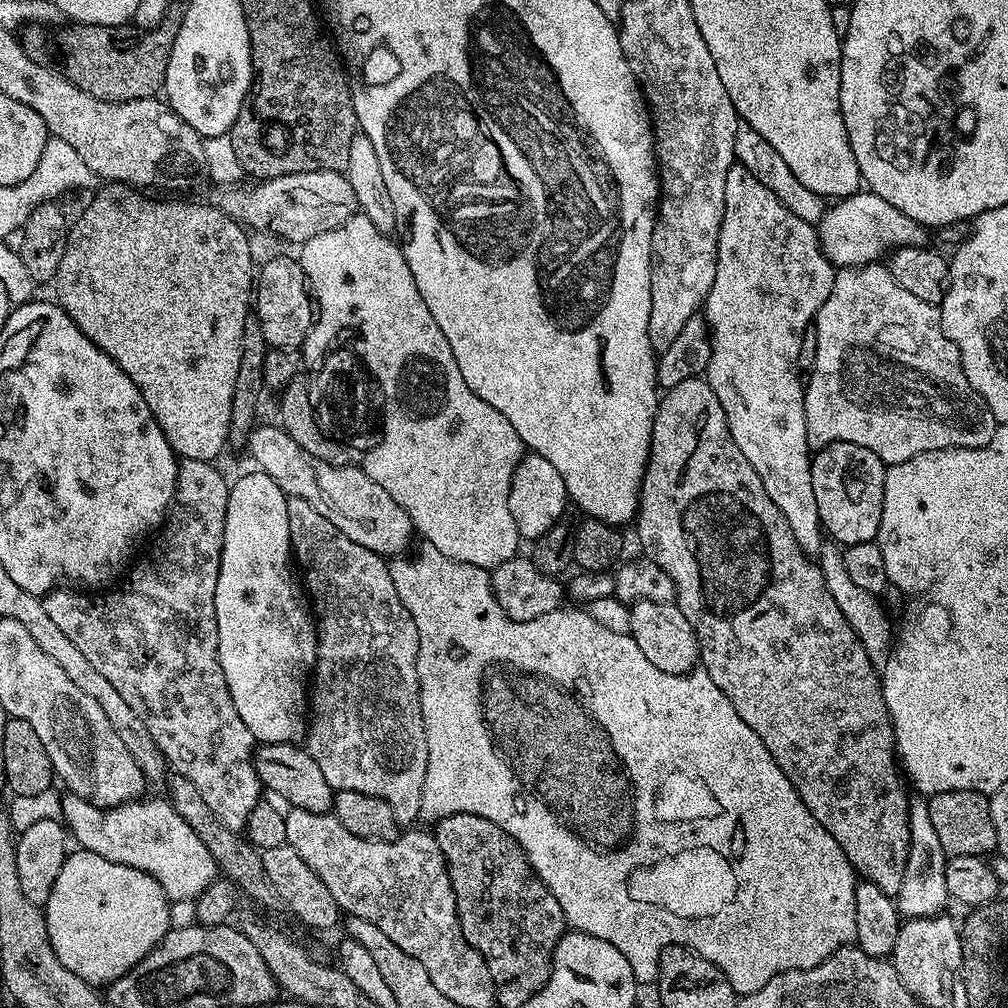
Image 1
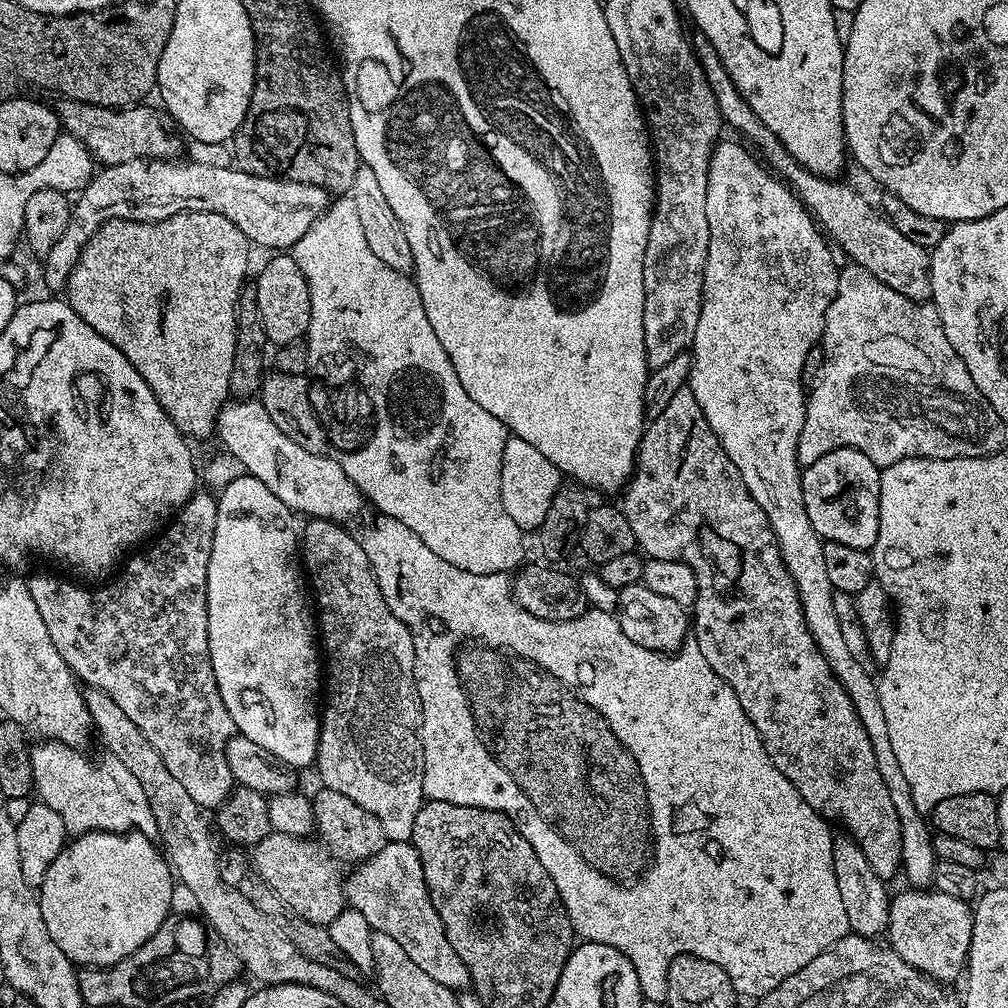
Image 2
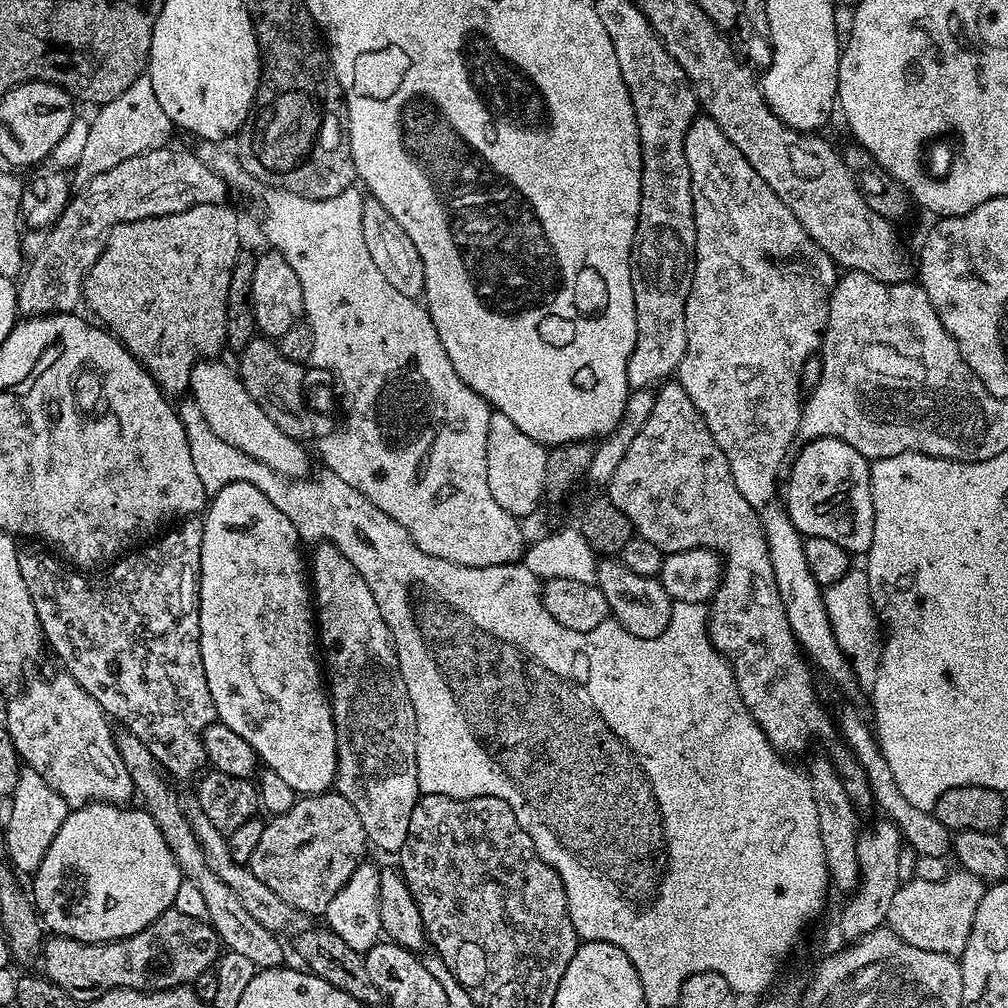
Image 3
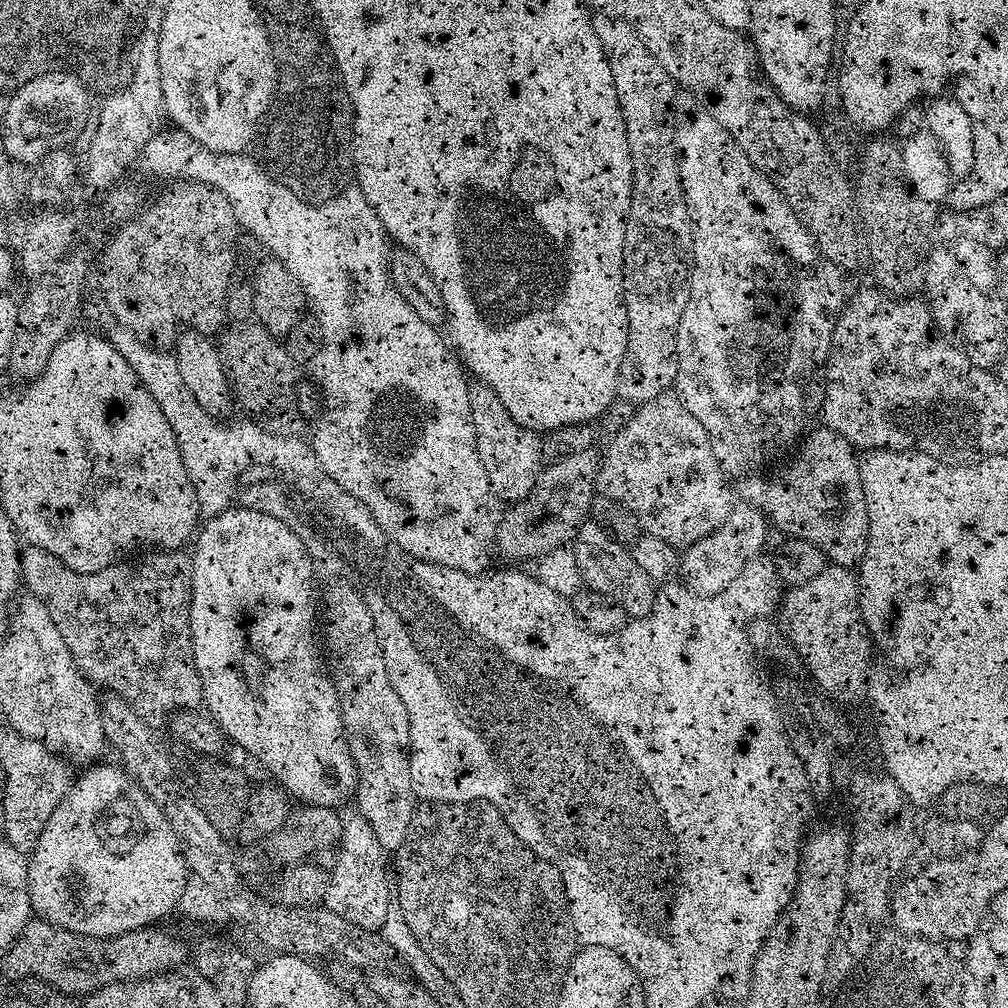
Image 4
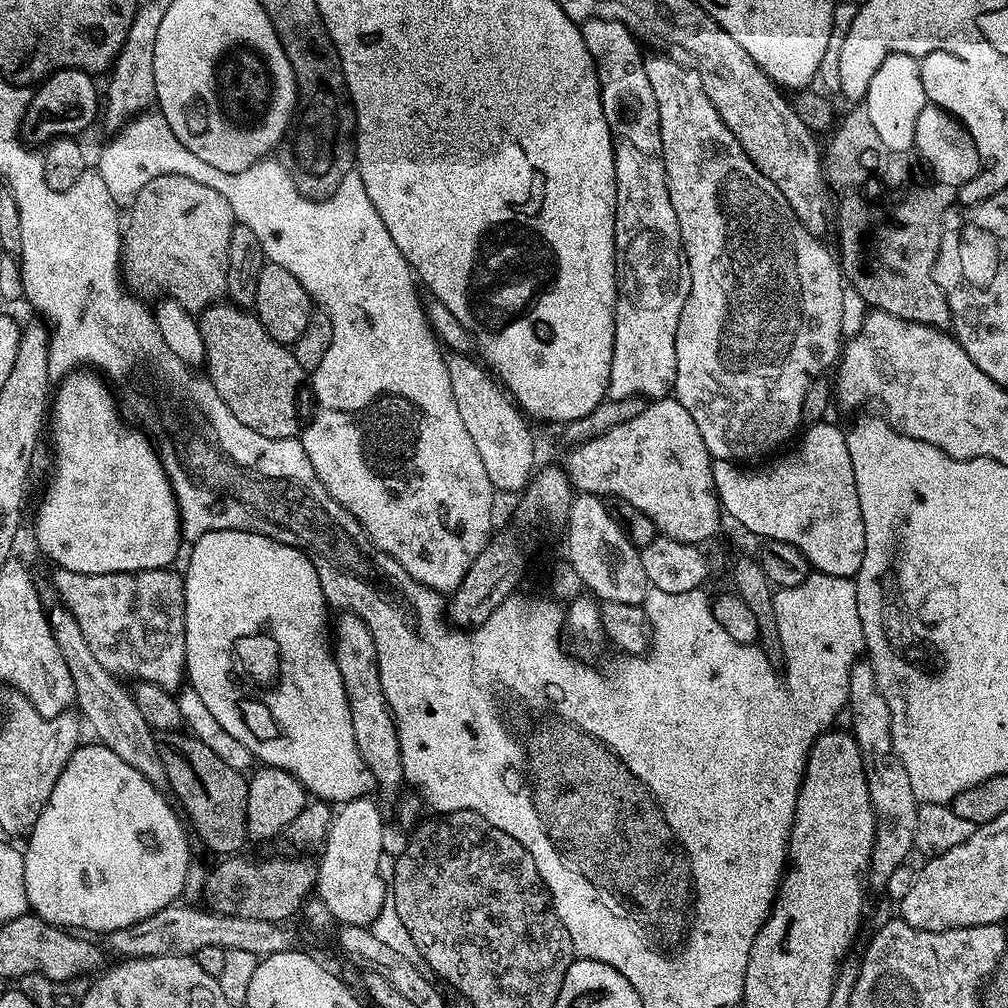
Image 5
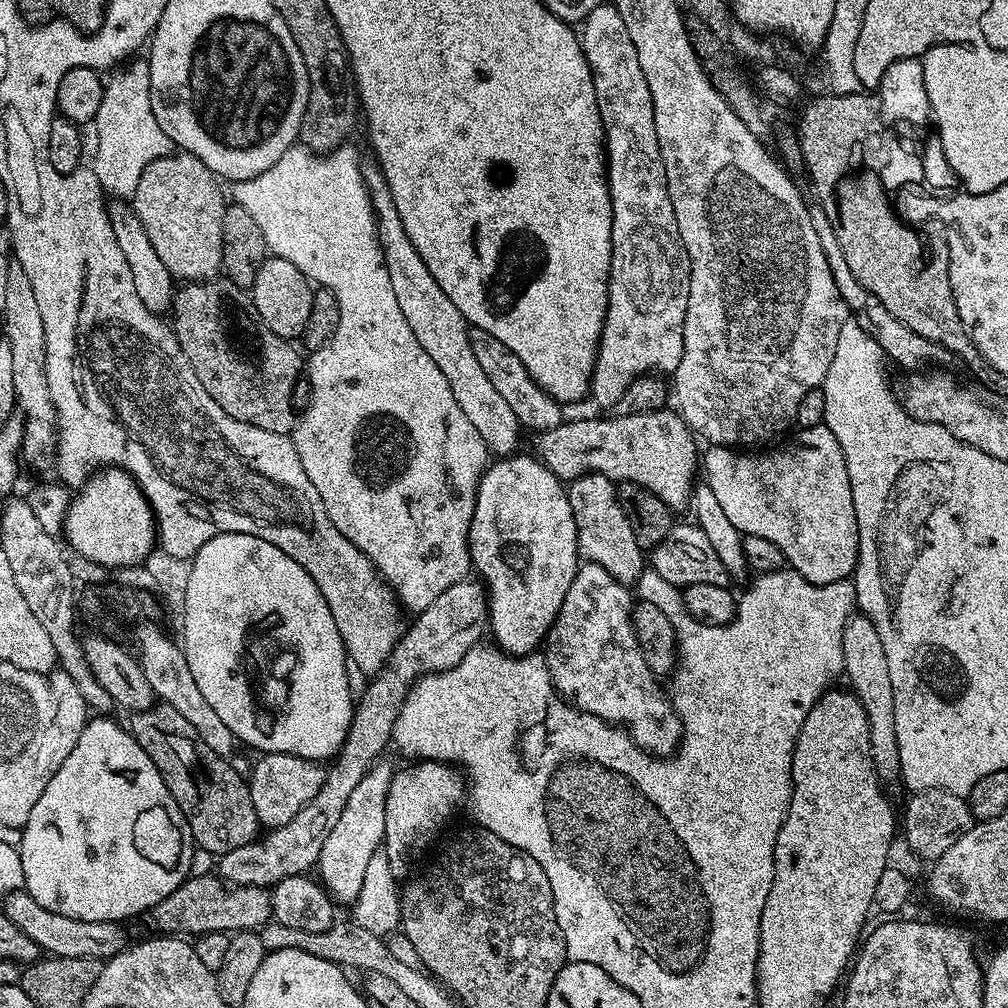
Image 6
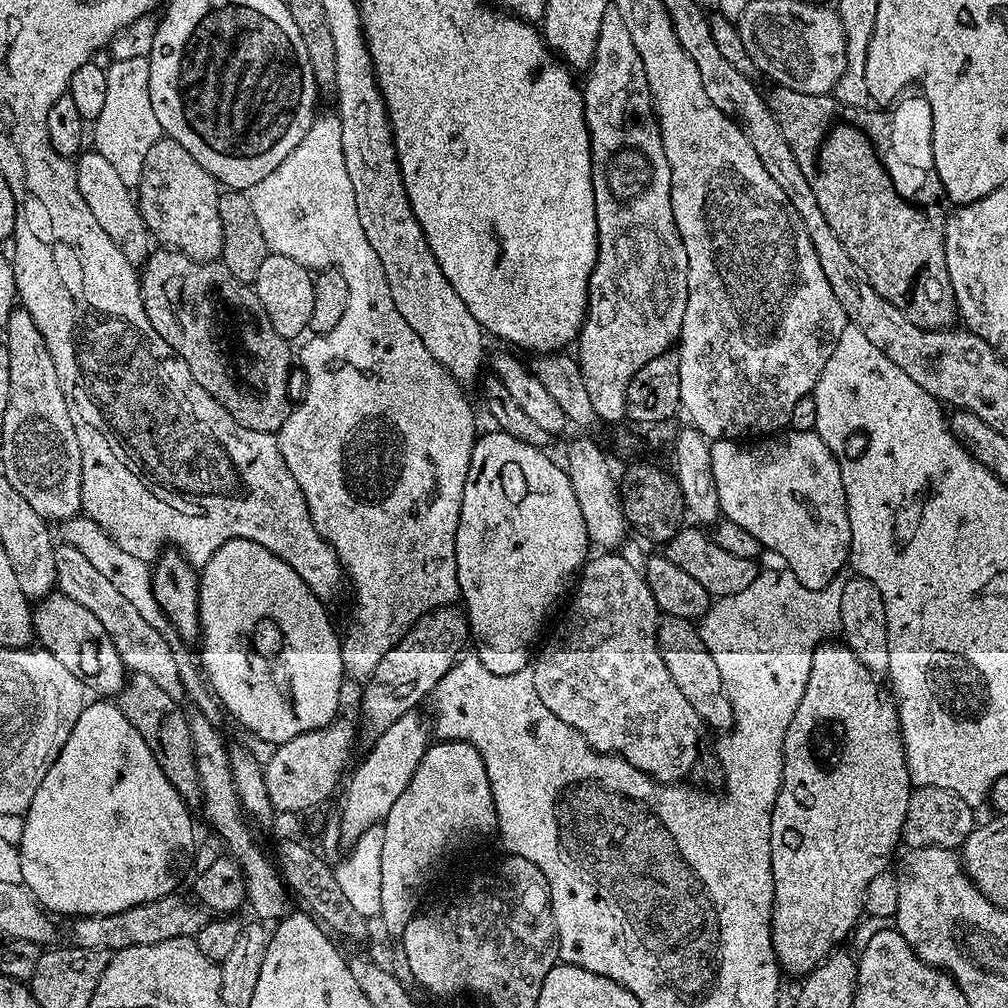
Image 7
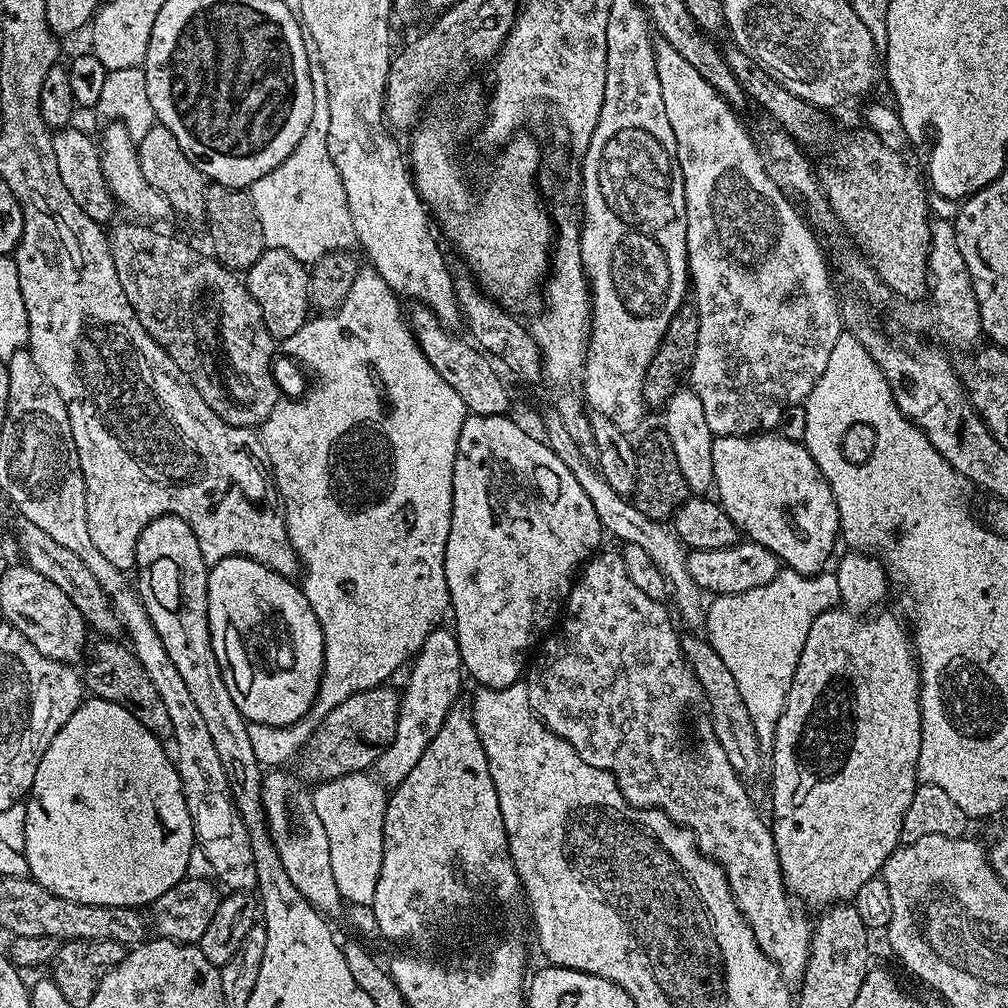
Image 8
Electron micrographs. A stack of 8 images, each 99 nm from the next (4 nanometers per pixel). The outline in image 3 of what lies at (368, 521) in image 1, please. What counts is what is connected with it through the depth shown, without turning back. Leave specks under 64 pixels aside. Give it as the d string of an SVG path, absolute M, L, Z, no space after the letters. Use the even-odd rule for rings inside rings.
M220 358L201 359L190 374L190 396L195 400L202 418L206 418L206 426L210 426L210 430L218 434L222 442L234 446L234 450L242 450L242 454L270 466L277 476L290 480L307 477L309 449L301 441L282 434L282 430L278 430L278 426L266 418L262 406L250 398L237 369L222 361Z

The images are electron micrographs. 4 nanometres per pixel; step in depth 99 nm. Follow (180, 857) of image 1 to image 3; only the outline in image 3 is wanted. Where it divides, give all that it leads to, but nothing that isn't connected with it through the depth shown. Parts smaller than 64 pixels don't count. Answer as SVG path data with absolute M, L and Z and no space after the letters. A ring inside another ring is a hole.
M63 670L57 672L57 676L52 676L49 680L30 681L29 684L9 702L8 713L5 714L5 721L3 720L3 723L6 725L10 738L14 742L16 753L20 755L21 761L23 761L27 767L33 768L38 774L40 774L42 778L46 780L48 785L70 806L83 806L93 802L98 804L127 805L129 801L131 801L128 799L130 799L131 796L134 796L134 785L130 778L130 774L126 770L126 766L122 762L122 758L116 749L116 739L114 737L114 731L112 732L113 725L110 723L110 717L104 713L102 706L98 706L98 702L94 702L94 698L90 698L90 694L86 694L86 690L82 690L82 686L78 686L78 682L69 672Z

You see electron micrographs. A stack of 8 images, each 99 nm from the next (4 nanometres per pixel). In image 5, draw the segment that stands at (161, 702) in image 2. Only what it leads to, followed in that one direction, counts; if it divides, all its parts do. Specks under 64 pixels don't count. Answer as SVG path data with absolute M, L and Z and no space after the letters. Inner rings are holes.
M166 567L141 572L78 574L56 568L52 584L60 595L59 603L74 616L90 649L106 670L119 678L133 676L136 682L176 690L186 680L186 598L183 575L172 571Z

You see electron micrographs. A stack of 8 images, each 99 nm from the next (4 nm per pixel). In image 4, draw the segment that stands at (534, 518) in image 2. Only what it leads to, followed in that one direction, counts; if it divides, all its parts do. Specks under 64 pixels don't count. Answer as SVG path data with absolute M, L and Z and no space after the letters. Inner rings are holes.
M473 379L468 385L468 393L478 458L484 463L492 491L504 502L515 502L528 496L542 467L541 437L532 429L514 422L514 418L510 418L510 410L502 406L502 398L498 398L498 394L494 394L494 390L481 380Z

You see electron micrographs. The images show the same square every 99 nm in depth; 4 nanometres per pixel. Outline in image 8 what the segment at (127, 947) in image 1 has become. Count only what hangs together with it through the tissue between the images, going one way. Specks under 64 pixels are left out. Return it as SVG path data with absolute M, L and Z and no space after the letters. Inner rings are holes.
M99 698L85 699L70 714L70 718L54 734L50 746L46 746L46 754L42 754L42 762L38 762L38 774L34 774L32 789L28 791L26 803L26 846L23 853L28 863L28 876L37 880L46 890L66 898L70 902L82 902L94 906L122 906L123 908L140 908L150 906L170 886L185 879L189 875L188 863L194 856L194 837L192 835L192 819L190 810L186 806L186 798L182 790L180 775L177 773L175 761L171 755L164 750L163 741L155 736L152 731L146 730L144 726L132 714L117 704L109 704L106 700Z

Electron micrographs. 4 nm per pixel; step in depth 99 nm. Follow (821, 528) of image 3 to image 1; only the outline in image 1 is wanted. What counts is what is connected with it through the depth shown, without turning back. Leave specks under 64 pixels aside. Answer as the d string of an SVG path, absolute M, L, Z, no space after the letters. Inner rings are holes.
M834 442L830 446L819 449L812 456L812 485L814 486L814 502L818 502L818 518L820 527L828 532L833 541L841 546L875 541L878 526L882 522L882 502L884 501L885 464L880 461L874 450L866 450L866 446L854 446L854 442Z

